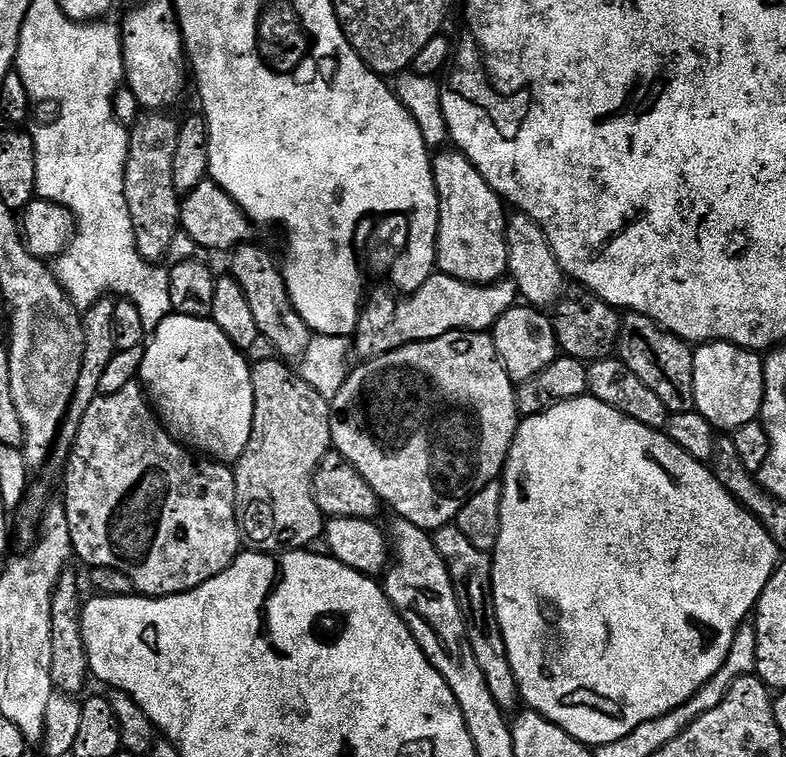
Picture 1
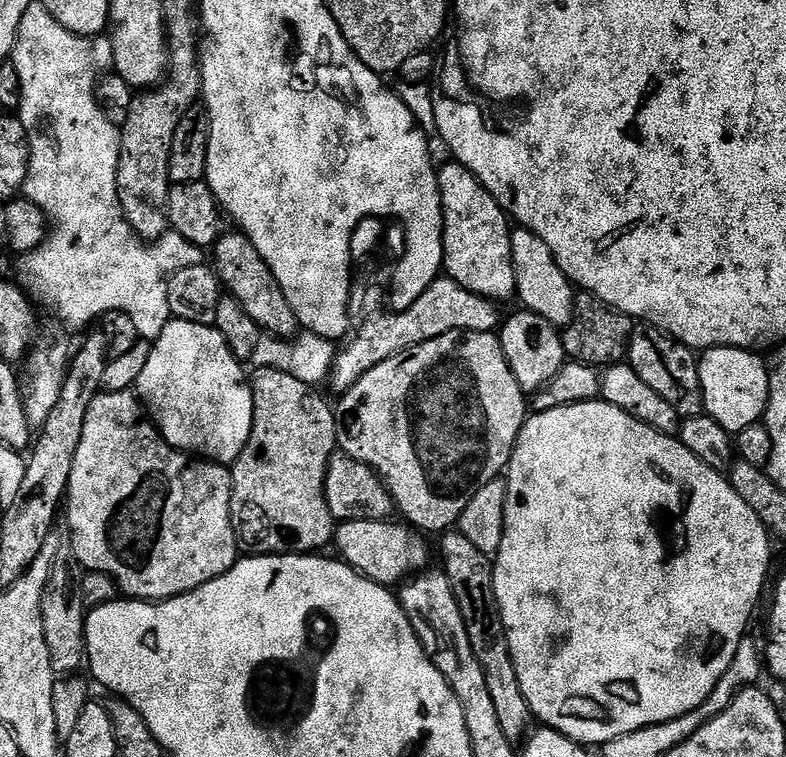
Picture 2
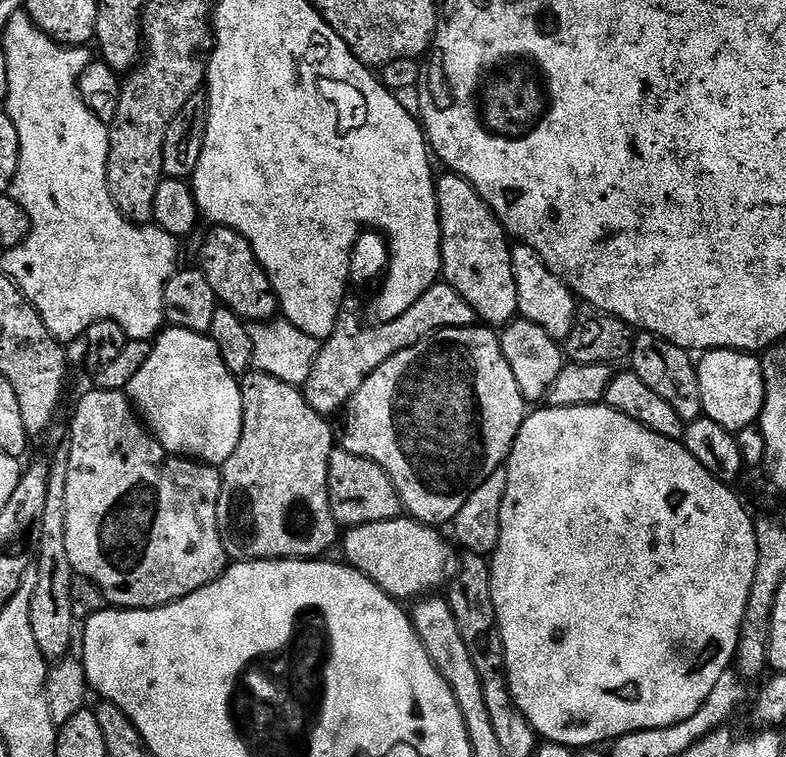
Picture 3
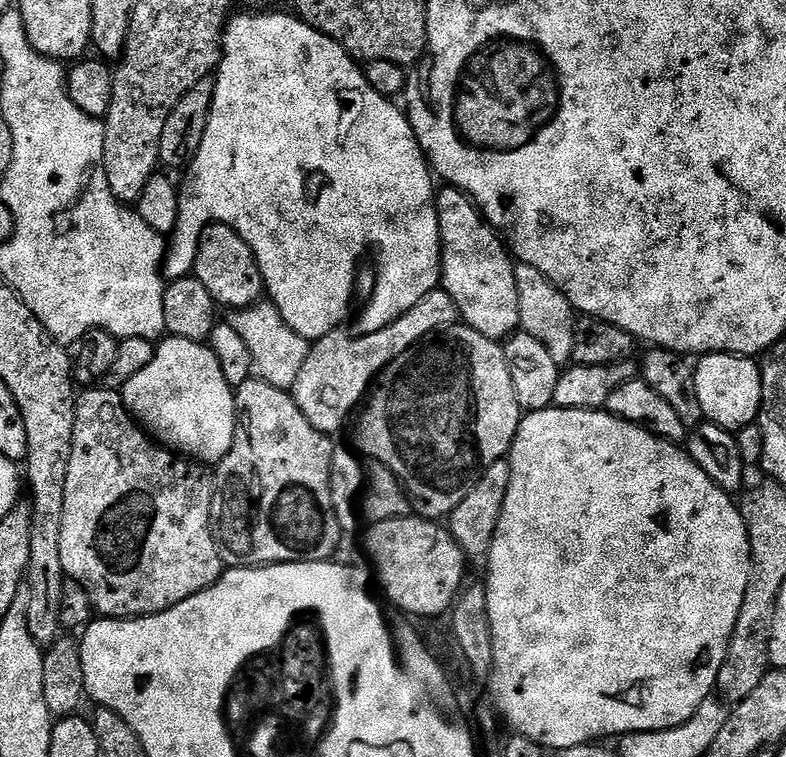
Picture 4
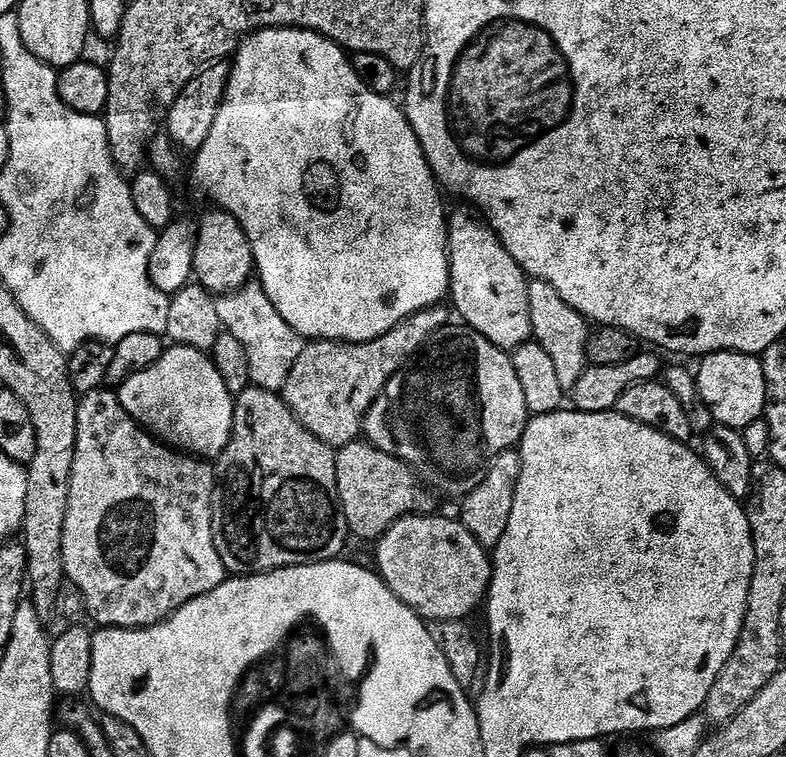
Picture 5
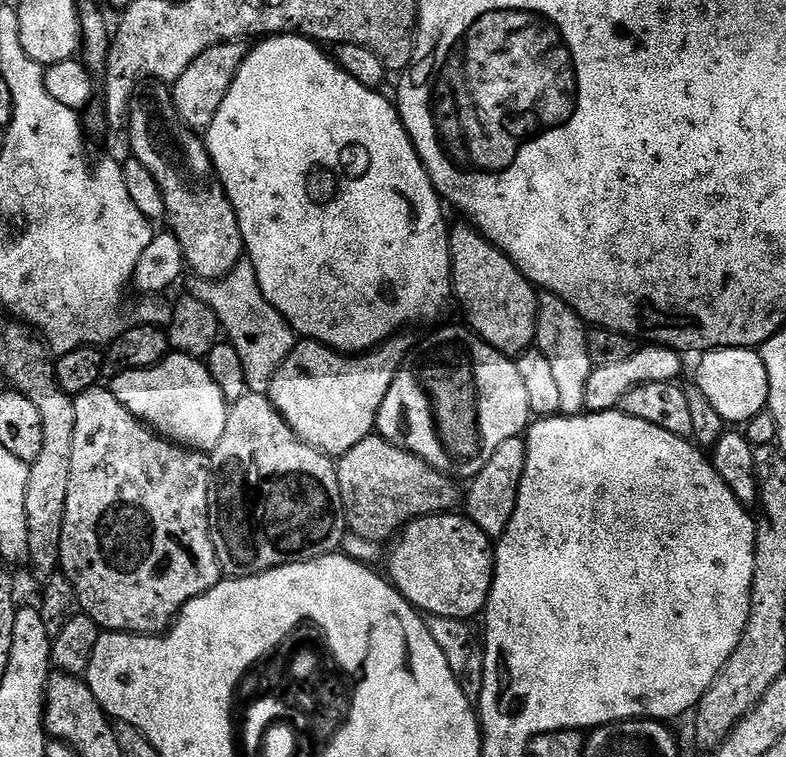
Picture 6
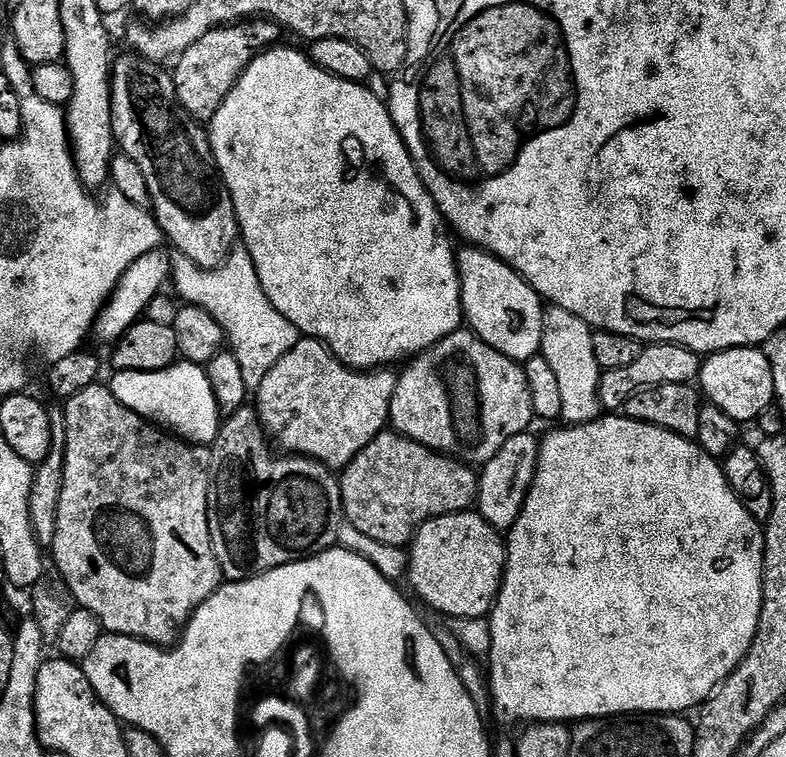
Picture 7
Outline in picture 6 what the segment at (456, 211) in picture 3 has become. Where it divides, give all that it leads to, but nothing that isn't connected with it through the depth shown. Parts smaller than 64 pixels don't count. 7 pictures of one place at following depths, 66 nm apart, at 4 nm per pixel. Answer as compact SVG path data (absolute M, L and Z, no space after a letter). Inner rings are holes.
M465 226L465 228L453 227L448 238L448 245L452 247L452 286L454 289L454 296L455 299L460 299L460 304L464 307L464 312L468 315L469 322L472 323L471 331L475 333L475 335L479 336L480 339L485 340L491 348L497 348L504 356L516 358L519 357L520 353L529 351L529 349L533 347L536 338L536 306L538 303L537 289L519 272L519 270L517 270L514 266L514 262L510 262L510 258L505 254L505 252L498 251L498 249L496 249L481 232L476 231L476 229L471 226Z

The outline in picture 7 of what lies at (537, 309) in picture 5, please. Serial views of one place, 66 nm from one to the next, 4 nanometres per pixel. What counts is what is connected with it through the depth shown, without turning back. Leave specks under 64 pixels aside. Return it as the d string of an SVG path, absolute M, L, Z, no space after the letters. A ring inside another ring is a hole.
M555 306L544 309L542 318L542 338L539 355L546 358L554 378L558 380L558 394L561 395L562 408L559 419L573 424L587 424L601 415L602 405L598 399L598 387L602 370L594 358L592 342L593 329L582 318Z

